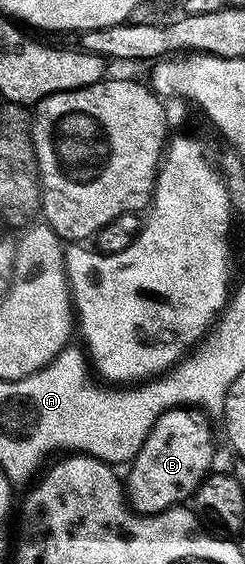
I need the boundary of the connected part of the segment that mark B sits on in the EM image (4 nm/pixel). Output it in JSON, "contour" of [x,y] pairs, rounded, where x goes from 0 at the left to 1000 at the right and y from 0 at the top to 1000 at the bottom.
{"contour":[[[796,722],[682,725],[637,745],[612,771],[531,819],[539,833],[522,839],[522,853],[514,846],[514,887],[551,908],[576,913],[657,910],[669,902],[731,897],[780,883],[804,863],[816,862],[816,855],[849,844],[869,830],[865,761],[849,752],[857,752],[853,741]]]}

